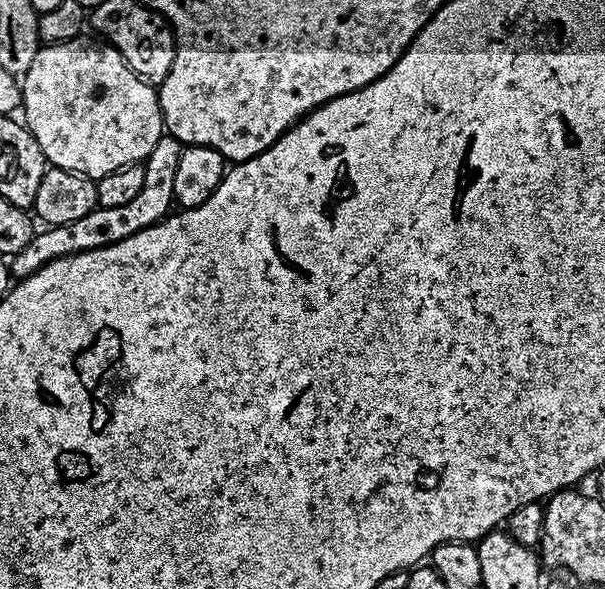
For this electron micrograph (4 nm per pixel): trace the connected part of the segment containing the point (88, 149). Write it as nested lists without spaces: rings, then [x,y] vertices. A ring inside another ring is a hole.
[[[82,36],[42,45],[21,82],[23,122],[35,136],[39,148],[43,148],[46,163],[94,180],[115,172],[115,168],[123,168],[123,164],[144,162],[163,133],[158,91],[125,63],[115,47],[104,40],[96,41]]]

